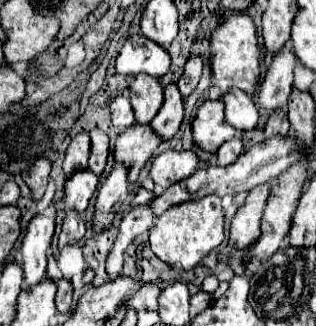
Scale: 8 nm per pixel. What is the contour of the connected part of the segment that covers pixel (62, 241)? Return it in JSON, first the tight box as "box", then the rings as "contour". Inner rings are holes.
{"box":[59,211,85,249],"contour":[[[67,211],[65,219],[63,219],[63,229],[59,235],[59,249],[63,249],[65,245],[73,245],[79,243],[85,235],[85,221],[79,213],[75,211]]]}

